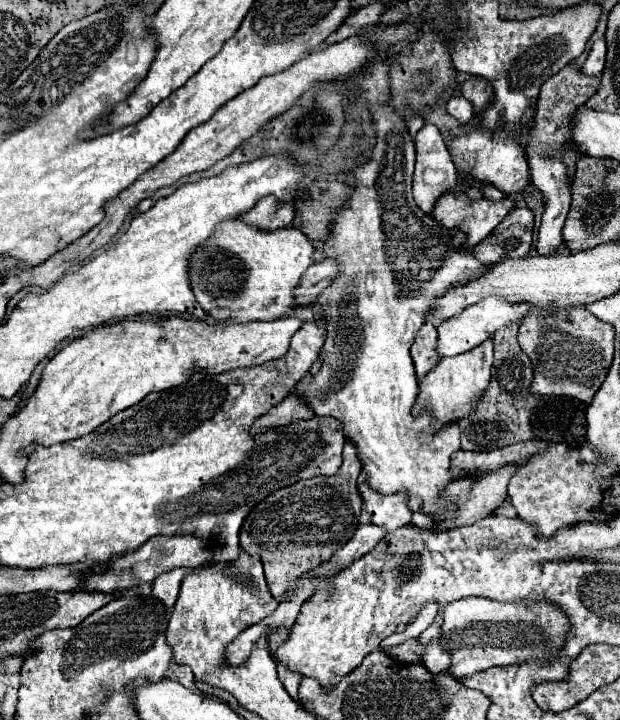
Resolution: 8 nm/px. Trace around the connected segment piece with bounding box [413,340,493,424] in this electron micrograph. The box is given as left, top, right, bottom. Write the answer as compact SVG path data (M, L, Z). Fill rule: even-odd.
M487 340L485 344L479 344L477 348L465 352L465 354L459 354L453 358L441 358L435 364L435 368L425 378L421 378L413 412L421 412L423 406L429 406L431 412L435 414L437 422L441 422L441 424L469 416L475 400L481 398L481 394L489 386L491 364L493 364L493 340Z

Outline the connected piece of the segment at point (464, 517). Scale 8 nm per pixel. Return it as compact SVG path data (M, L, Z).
M503 466L497 472L483 472L479 476L467 476L461 480L455 480L449 484L449 488L445 488L445 496L449 496L449 500L457 500L457 520L437 520L435 522L435 530L443 532L449 528L459 528L459 526L471 526L483 518L487 518L489 514L493 514L493 510L497 510L505 498L507 498L507 484L509 478L515 474L515 466Z

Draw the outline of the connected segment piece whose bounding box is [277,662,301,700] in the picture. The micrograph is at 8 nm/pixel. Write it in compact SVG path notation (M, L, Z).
M277 662L277 672L279 672L279 680L283 682L285 690L289 692L289 696L293 700L297 700L297 688L299 688L299 682L301 682L301 676L297 672L291 672L285 664Z

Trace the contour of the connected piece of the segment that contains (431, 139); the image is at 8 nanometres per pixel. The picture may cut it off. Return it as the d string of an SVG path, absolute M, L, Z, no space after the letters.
M425 124L415 140L419 140L419 152L413 176L413 198L423 212L431 212L437 196L453 188L457 174L437 126Z

